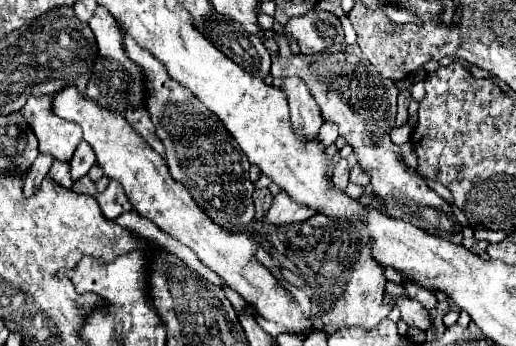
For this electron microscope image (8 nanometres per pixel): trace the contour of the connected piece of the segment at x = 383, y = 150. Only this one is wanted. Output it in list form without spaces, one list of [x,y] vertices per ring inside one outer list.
[[[268,30],[264,36],[276,36],[280,44],[280,54],[272,54],[272,76],[298,76],[308,84],[310,94],[318,100],[320,106],[330,106],[334,110],[336,96],[340,98],[340,114],[338,112],[322,112],[324,120],[332,120],[340,126],[340,136],[346,138],[348,144],[358,152],[358,164],[370,172],[372,188],[378,196],[378,202],[384,204],[386,212],[396,218],[404,218],[428,234],[440,236],[444,240],[454,240],[462,234],[462,226],[454,216],[452,204],[438,196],[424,178],[416,174],[416,170],[408,168],[400,158],[400,148],[390,140],[390,132],[394,128],[396,118],[396,96],[392,80],[386,80],[368,64],[366,56],[358,46],[342,44],[336,50],[324,50],[318,54],[292,54],[288,44],[274,32]]]

